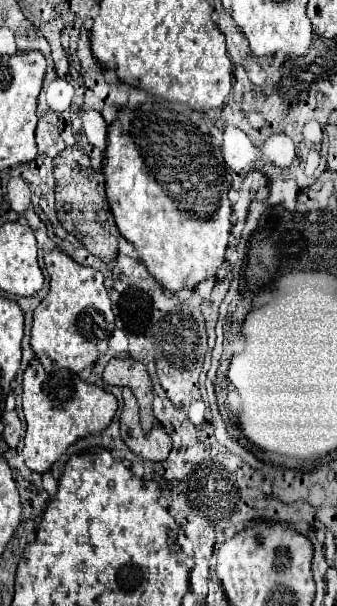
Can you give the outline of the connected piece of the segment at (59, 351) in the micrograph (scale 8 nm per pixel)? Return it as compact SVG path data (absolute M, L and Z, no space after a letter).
M61 251L45 255L45 269L51 277L51 287L33 313L31 347L45 369L69 369L81 373L87 365L93 365L101 353L105 353L115 327L115 315L103 285L103 275L93 267L79 265Z

